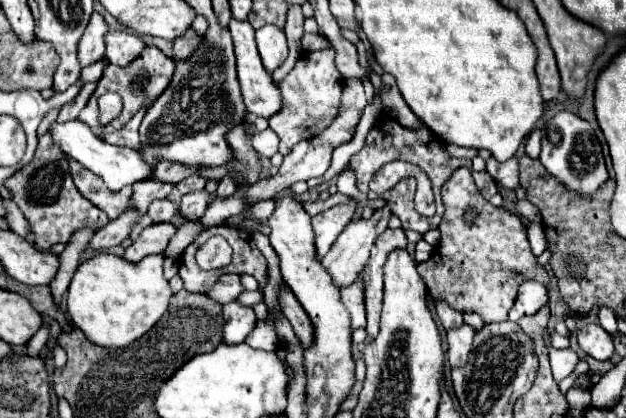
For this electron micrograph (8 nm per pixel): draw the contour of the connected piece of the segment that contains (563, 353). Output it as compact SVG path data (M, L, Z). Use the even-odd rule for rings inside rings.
M547 329L544 333L544 342L546 342L546 348L548 348L548 354L550 354L550 366L552 366L552 374L556 378L556 382L560 382L564 376L570 376L574 372L574 366L578 362L578 356L572 348L566 348L566 350L556 350L552 344L550 344L550 336L548 336Z

